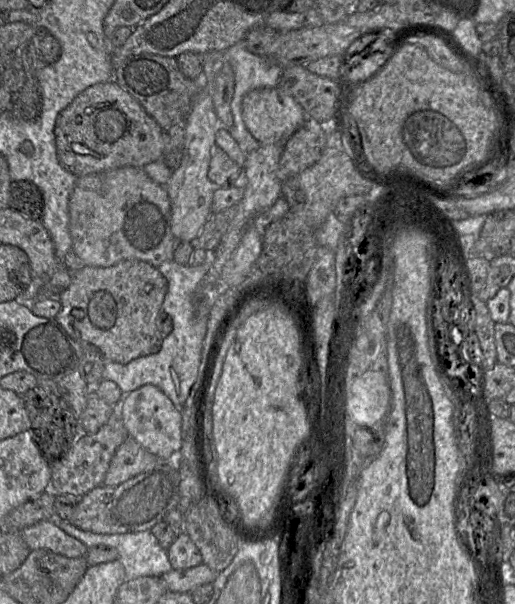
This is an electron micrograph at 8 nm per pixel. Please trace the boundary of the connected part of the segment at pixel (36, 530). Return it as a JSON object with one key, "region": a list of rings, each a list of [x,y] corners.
{"region":[[[57,519],[27,526],[20,534],[31,551],[45,549],[68,558],[85,557],[88,551],[84,543],[59,527]]]}

